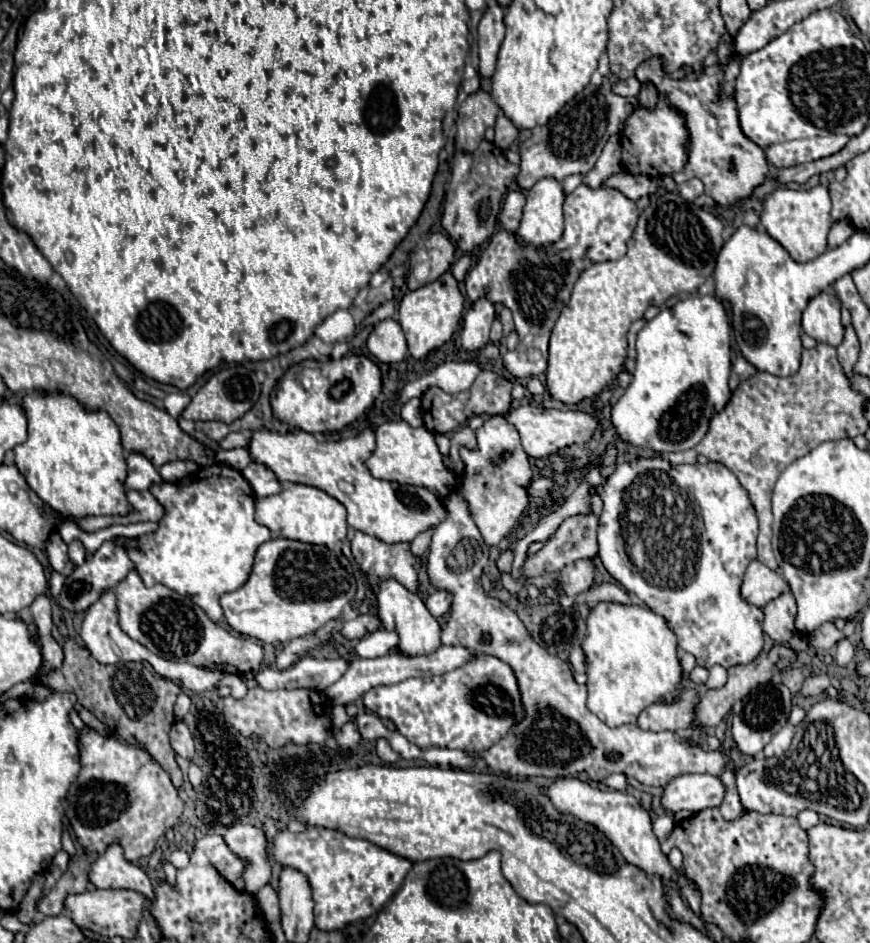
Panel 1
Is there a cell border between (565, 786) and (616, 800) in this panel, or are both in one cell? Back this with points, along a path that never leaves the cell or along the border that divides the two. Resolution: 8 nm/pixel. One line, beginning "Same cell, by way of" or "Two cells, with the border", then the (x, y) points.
Same cell, by way of (591, 792)

